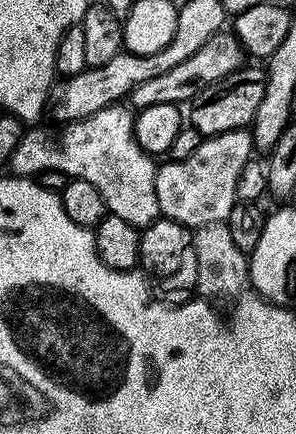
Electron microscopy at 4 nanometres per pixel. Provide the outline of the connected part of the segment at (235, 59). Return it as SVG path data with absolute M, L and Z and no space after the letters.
M220 31L217 35L213 35L213 39L209 39L209 43L205 43L205 47L201 47L201 51L197 51L197 55L185 59L185 63L177 63L173 71L165 71L165 75L157 75L157 79L149 79L141 83L141 87L132 91L129 101L136 110L153 107L157 103L170 105L187 103L202 89L217 83L217 79L225 79L225 75L244 68L244 65L243 44L239 42L234 32Z

